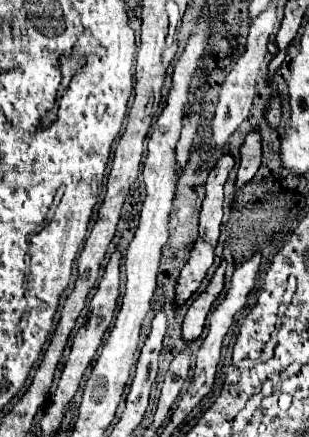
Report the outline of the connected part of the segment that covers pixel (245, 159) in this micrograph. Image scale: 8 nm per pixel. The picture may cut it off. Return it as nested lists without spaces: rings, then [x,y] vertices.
[[[251,131],[241,145],[241,163],[239,163],[235,187],[241,189],[243,185],[247,185],[255,177],[259,167],[261,167],[261,133]]]

